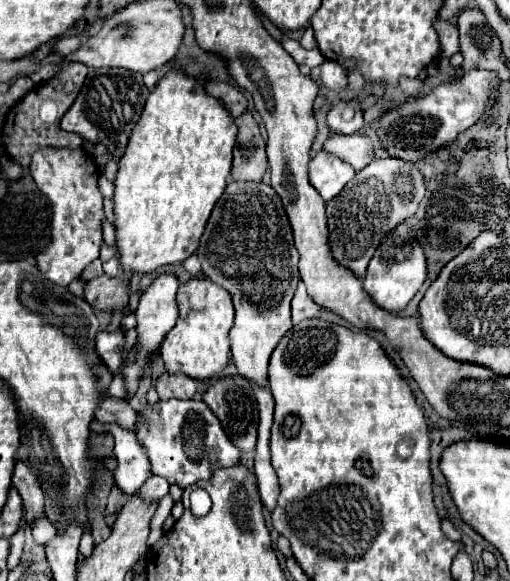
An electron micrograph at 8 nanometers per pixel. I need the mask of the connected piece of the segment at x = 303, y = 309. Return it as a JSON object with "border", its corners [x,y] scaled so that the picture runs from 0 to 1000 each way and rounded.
{"border":[[[586,485],[578,509],[575,509],[575,558],[586,558],[598,547],[614,547],[629,530],[602,509],[598,489]]]}

